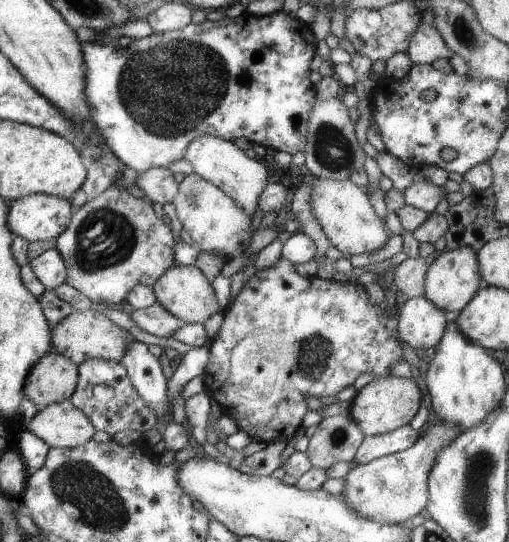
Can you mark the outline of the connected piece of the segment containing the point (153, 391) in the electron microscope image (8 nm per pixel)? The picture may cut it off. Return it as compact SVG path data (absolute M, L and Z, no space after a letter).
M131 340L128 343L126 352L120 361L128 371L133 387L136 387L138 394L147 402L147 405L155 412L158 420L168 418L171 414L171 406L168 405L167 399L167 380L161 369L159 358L149 352L147 344L138 340Z

